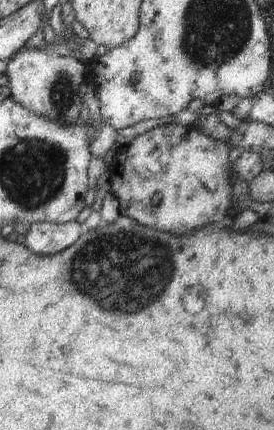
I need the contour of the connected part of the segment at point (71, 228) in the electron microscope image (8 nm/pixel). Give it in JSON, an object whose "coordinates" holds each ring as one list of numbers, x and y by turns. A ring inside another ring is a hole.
{"coordinates":[[42,221,28,226,26,247,34,253,52,255,68,249,86,231,84,224,68,222,65,224]]}

